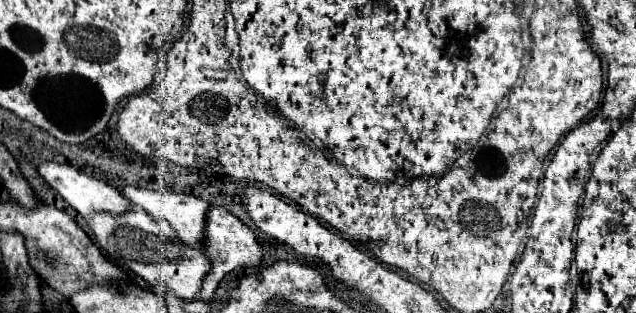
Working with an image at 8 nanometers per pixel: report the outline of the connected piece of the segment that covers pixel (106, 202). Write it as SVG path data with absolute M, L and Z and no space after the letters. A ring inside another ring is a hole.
M44 161L38 165L38 173L44 177L44 181L70 205L74 207L80 215L92 213L92 211L110 211L110 213L122 213L126 209L130 209L130 203L126 201L126 197L122 197L122 193L118 193L118 189L110 187L106 181L88 177L86 173L76 171L72 165L62 165L62 163L54 163L54 161Z

